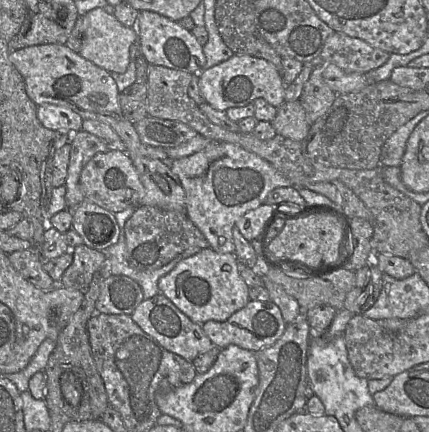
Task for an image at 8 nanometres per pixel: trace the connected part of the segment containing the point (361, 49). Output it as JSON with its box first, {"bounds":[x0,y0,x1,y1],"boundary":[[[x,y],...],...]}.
{"bounds":[320,32,390,74],"boundary":[[[334,32],[320,54],[323,64],[335,64],[348,73],[367,74],[384,65],[390,54],[374,48],[359,38]]]}

